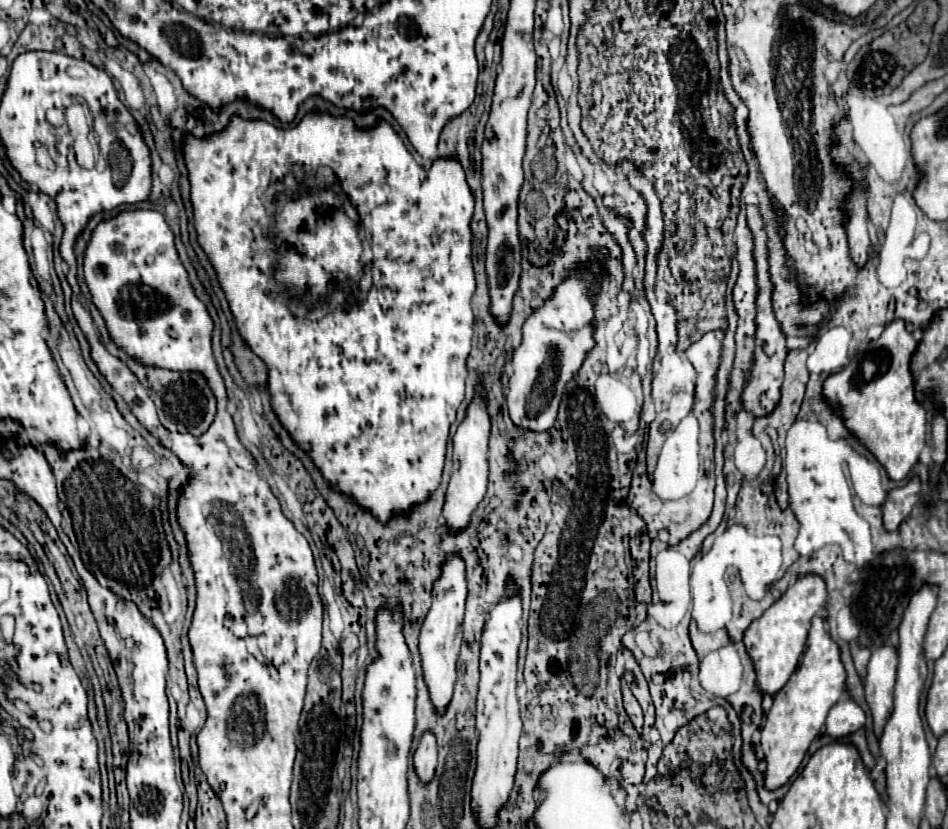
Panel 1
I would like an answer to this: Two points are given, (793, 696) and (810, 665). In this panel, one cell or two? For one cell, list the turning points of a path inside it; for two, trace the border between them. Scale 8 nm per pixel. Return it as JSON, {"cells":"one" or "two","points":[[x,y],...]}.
{"cells":"one","points":[[803,682]]}

